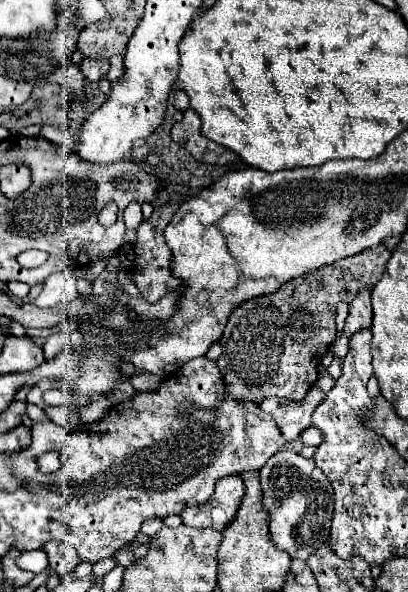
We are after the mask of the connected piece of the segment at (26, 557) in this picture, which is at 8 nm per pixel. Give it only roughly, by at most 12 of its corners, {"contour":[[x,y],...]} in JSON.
{"contour":[[43,550],[23,552],[17,560],[19,568],[33,574],[49,568]]}

